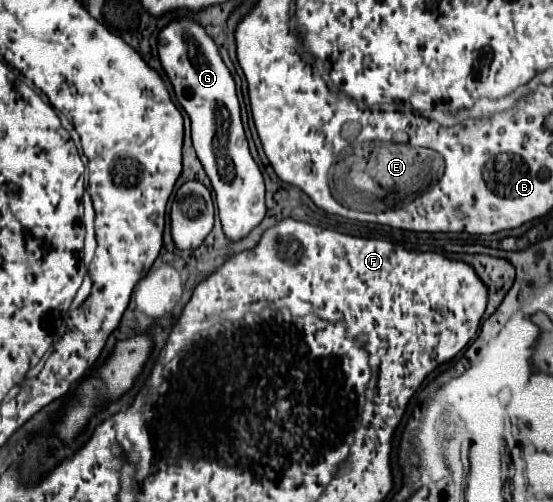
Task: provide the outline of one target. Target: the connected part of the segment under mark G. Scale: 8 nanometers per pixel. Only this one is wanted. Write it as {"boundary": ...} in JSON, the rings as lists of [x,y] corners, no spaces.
{"boundary":[[[175,18],[157,36],[157,52],[167,72],[177,102],[191,118],[191,136],[197,156],[217,194],[223,234],[229,242],[239,242],[265,218],[263,174],[249,152],[245,140],[235,80],[221,60],[217,44],[193,18]]]}

